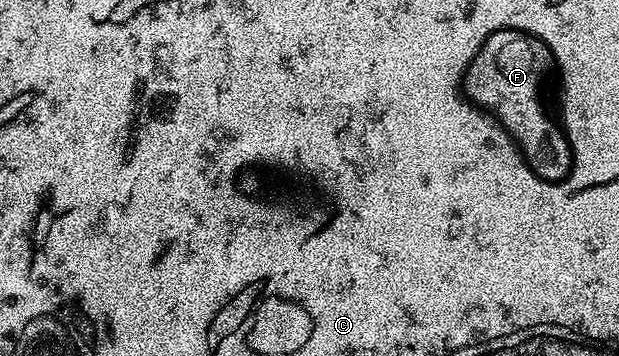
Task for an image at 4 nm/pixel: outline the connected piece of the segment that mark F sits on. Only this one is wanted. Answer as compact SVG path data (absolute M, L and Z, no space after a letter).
M500 25L500 29L484 33L484 41L476 45L476 53L468 57L464 70L464 96L500 122L519 145L530 171L543 181L563 181L572 172L572 148L563 128L555 120L552 122L544 110L544 80L548 73L561 73L564 65L560 65L548 37L540 37L540 33L524 29L524 25Z

